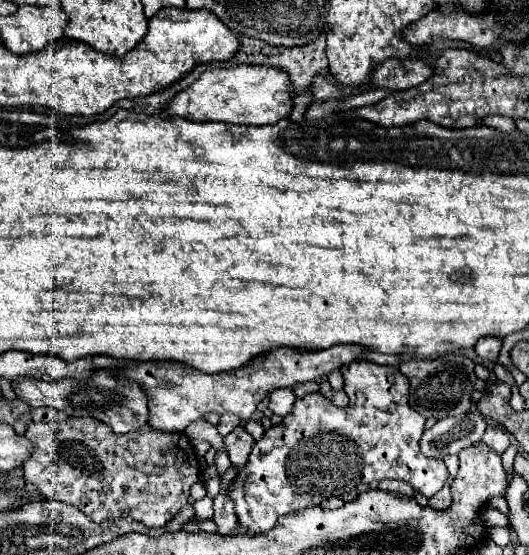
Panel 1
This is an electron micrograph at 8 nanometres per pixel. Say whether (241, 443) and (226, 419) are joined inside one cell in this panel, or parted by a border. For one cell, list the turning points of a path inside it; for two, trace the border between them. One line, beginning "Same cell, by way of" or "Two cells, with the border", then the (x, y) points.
Two cells, with the border (224, 438), (227, 435), (229, 435), (229, 433), (231, 433), (231, 431), (233, 431), (235, 427), (238, 427), (242, 423)

